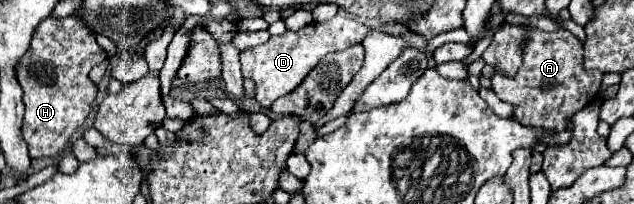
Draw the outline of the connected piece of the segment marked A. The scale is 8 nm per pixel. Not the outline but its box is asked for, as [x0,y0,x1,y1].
[491,29,604,145]

